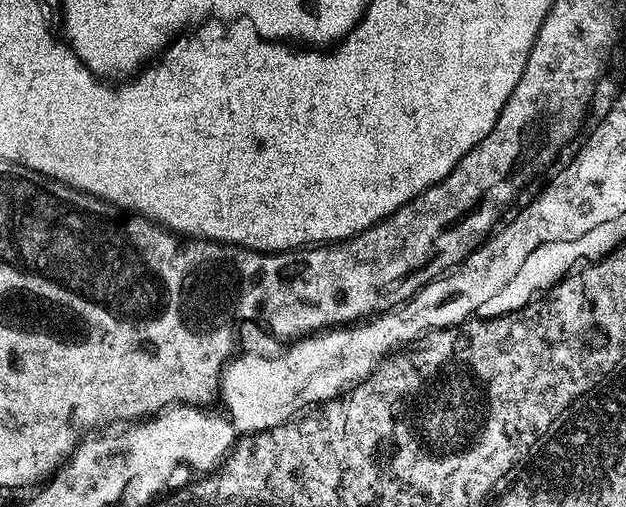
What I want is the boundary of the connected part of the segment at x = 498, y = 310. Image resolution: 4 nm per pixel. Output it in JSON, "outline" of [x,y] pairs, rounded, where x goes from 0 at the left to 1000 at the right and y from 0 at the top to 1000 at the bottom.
{"outline":[[[944,450],[922,462],[911,473],[879,475],[856,487],[843,509],[832,521],[829,536],[823,540],[818,558],[808,562],[799,578],[780,586],[767,602],[757,606],[759,623],[765,631],[780,631],[789,625],[804,625],[812,617],[829,615],[859,582],[874,576],[901,544],[906,544],[923,521],[955,515],[973,497],[962,491],[962,471],[946,464]]]}

